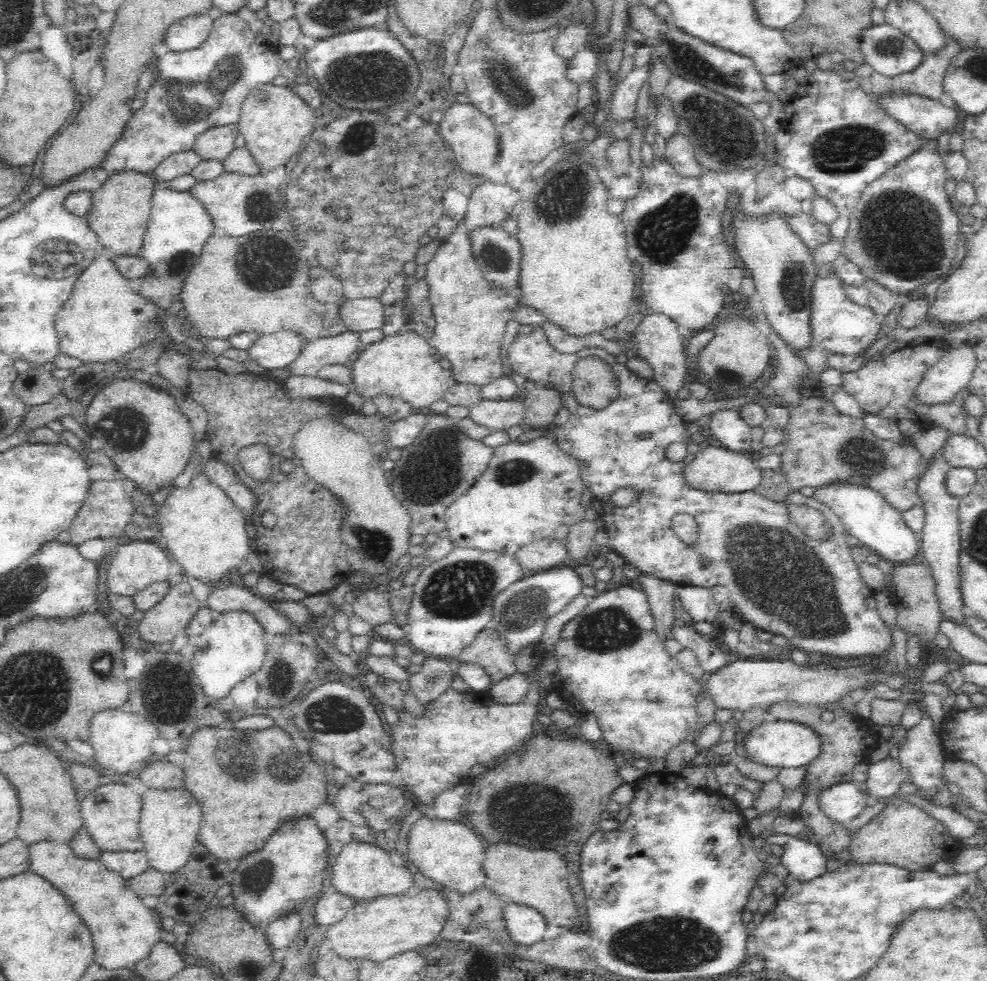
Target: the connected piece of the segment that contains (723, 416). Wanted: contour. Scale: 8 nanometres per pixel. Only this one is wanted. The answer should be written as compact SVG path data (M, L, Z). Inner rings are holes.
M722 407L710 413L709 434L716 436L720 446L734 451L751 452L751 426L740 416L737 408Z

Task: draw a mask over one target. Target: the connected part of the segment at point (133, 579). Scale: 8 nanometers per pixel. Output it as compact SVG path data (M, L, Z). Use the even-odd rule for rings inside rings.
M147 541L132 542L117 546L109 554L109 572L108 572L108 593L119 595L134 596L140 590L144 590L154 584L167 580L170 574L171 557L166 556L166 552L161 550L157 542Z

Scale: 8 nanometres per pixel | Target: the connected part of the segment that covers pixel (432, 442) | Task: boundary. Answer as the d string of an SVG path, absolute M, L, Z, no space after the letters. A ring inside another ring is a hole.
M429 412L422 432L412 441L412 444L401 448L401 457L394 468L394 484L391 484L394 495L412 513L411 532L426 537L428 534L438 534L446 530L448 508L478 480L479 476L482 476L493 456L494 448L486 445L483 440L468 436L458 427L457 420L449 417L446 412Z

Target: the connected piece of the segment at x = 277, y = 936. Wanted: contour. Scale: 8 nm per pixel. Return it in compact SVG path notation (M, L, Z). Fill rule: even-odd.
M300 910L287 912L285 915L277 916L266 924L266 934L272 941L274 950L283 952L290 946L290 942L300 934L302 926L302 913Z

